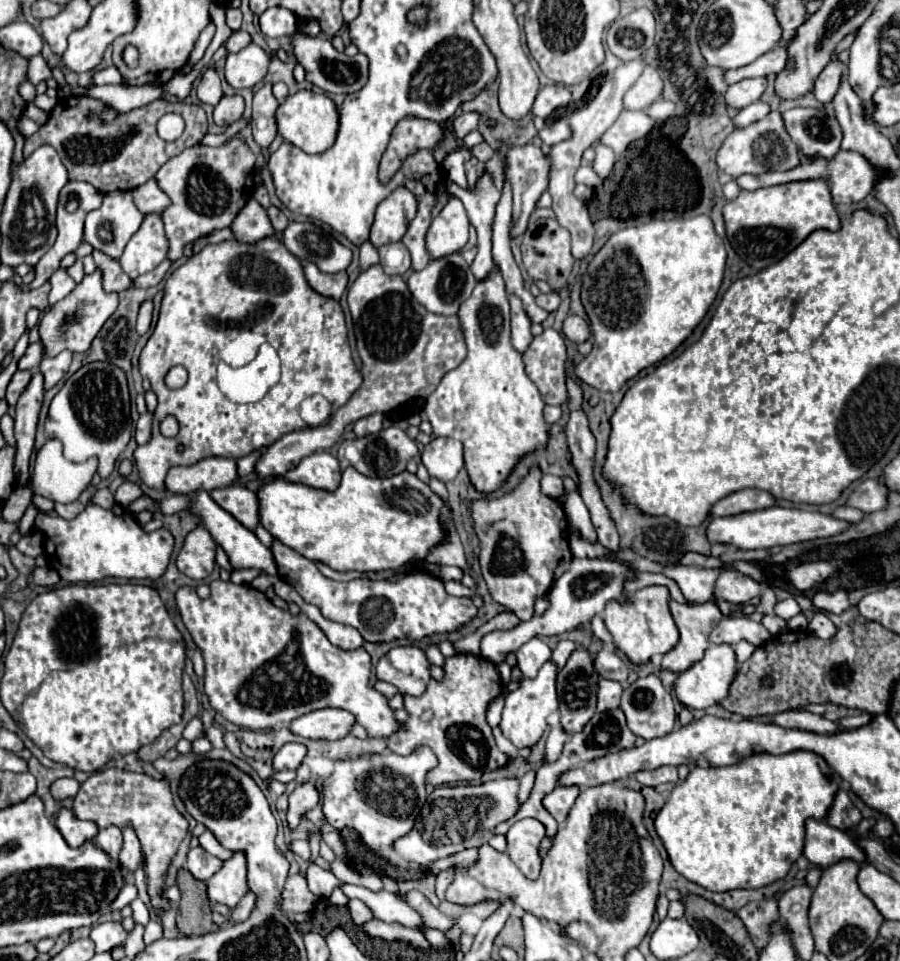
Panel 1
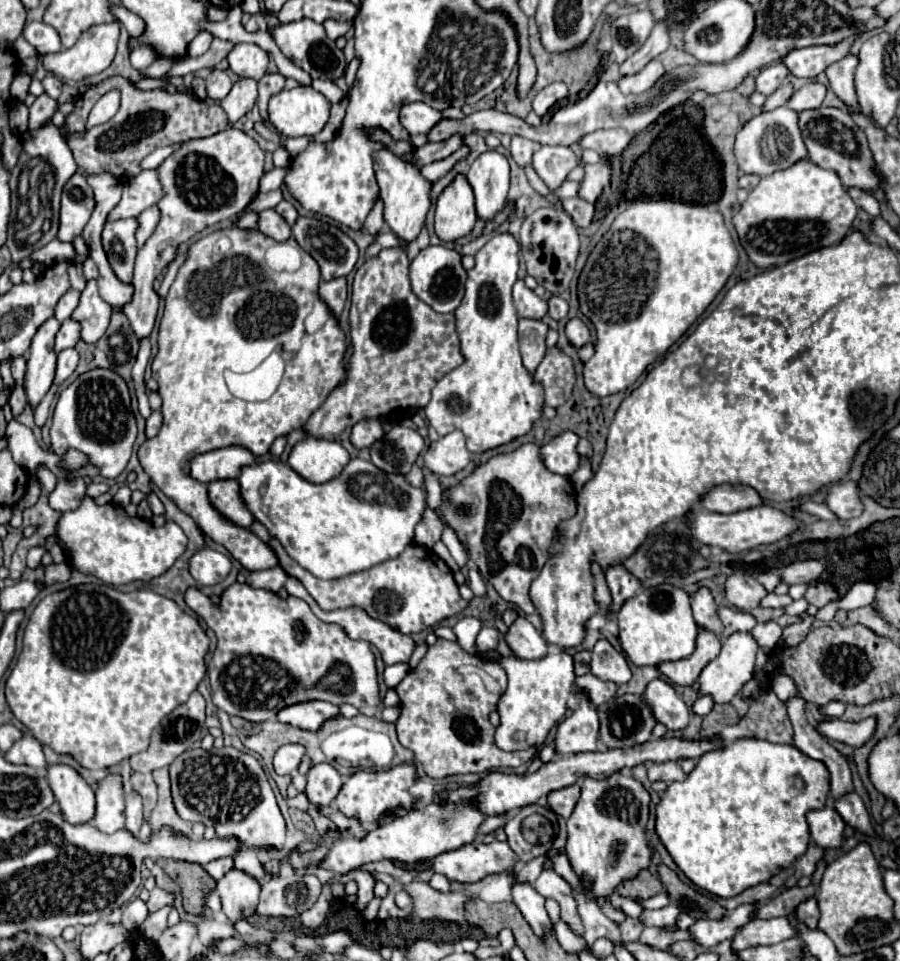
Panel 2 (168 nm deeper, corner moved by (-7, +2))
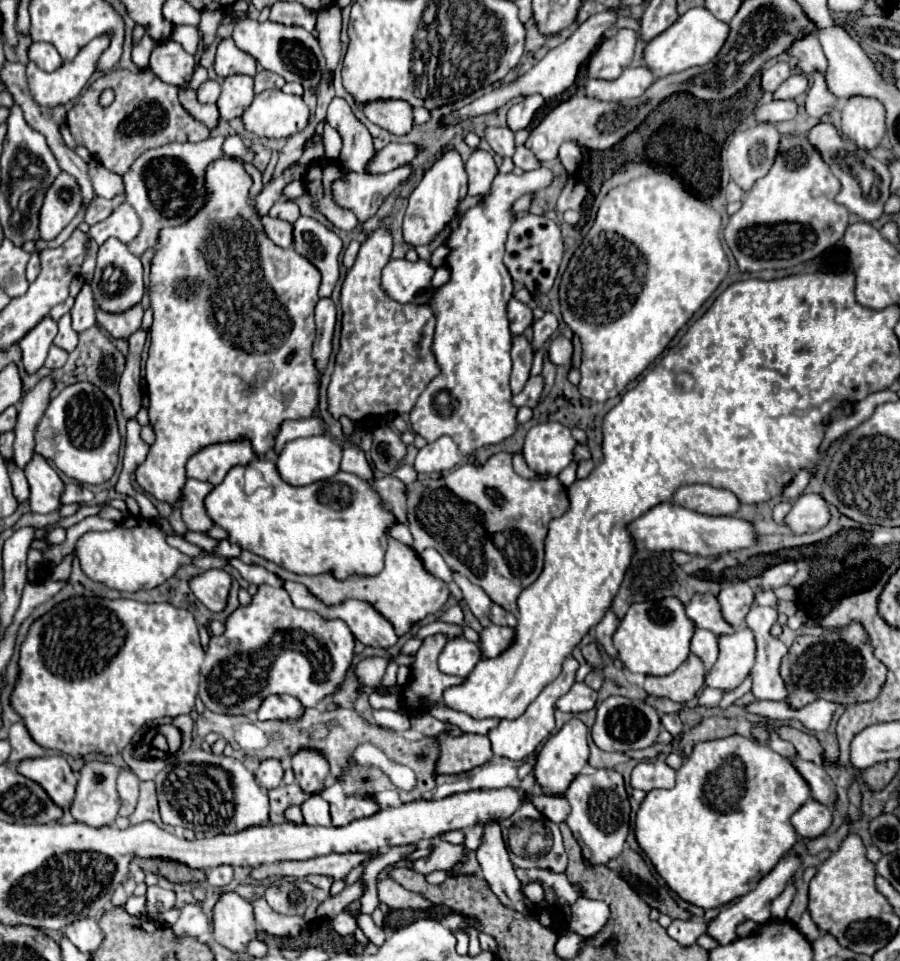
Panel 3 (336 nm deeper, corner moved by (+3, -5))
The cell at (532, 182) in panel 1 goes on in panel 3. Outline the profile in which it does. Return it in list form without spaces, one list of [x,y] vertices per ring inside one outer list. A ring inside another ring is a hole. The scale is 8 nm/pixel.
[[[492,128],[484,130],[484,138],[488,140],[490,148],[500,156],[512,156],[514,152],[514,132],[510,128]]]

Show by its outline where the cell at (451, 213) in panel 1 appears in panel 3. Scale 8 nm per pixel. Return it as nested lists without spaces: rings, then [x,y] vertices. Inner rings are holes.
[[[448,150],[442,158],[438,158],[432,164],[430,170],[426,170],[422,182],[414,188],[414,192],[408,198],[408,208],[406,208],[404,224],[402,224],[404,240],[412,246],[428,244],[454,218],[458,202],[468,192],[466,186],[468,186],[468,180],[466,180],[464,162],[456,150]]]

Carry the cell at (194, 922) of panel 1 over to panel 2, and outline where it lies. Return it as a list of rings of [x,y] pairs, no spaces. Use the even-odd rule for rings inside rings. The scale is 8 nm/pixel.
[[[158,859],[158,865],[180,885],[186,913],[202,915],[206,905],[204,899],[216,887],[216,881],[202,869],[202,865],[176,859]]]

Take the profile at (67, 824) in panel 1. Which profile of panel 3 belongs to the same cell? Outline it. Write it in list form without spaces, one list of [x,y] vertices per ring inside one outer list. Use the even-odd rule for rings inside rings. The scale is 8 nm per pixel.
[[[58,754],[26,758],[16,764],[16,770],[26,778],[36,780],[62,808],[68,808],[68,804],[72,802],[72,792],[76,790],[76,776],[68,766],[66,758]]]

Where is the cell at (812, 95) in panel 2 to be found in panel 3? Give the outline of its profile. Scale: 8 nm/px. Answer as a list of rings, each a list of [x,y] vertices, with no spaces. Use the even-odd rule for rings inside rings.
[[[772,100],[770,104],[762,104],[754,110],[754,118],[758,122],[784,122],[784,120],[792,120],[796,116],[796,102],[794,100]]]

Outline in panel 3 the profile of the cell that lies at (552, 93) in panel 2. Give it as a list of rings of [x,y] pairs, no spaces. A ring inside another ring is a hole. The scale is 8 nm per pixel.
[[[528,96],[524,98],[522,102],[514,104],[510,110],[508,110],[508,128],[512,132],[520,130],[520,128],[528,128],[528,124],[532,122],[532,116],[534,112],[544,104],[544,98],[542,96]]]

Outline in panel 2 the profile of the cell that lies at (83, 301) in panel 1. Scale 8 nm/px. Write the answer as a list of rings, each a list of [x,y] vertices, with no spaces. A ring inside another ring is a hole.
[[[88,281],[86,289],[82,291],[80,303],[72,313],[72,319],[82,325],[80,337],[84,343],[96,343],[108,329],[112,317],[112,307],[100,297],[98,283]]]

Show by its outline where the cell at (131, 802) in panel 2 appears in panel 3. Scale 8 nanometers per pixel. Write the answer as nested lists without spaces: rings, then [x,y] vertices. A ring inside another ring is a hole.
[[[126,766],[120,770],[120,776],[118,776],[118,794],[120,794],[120,800],[122,800],[122,806],[120,806],[120,816],[130,816],[136,808],[136,800],[138,800],[138,776]]]

